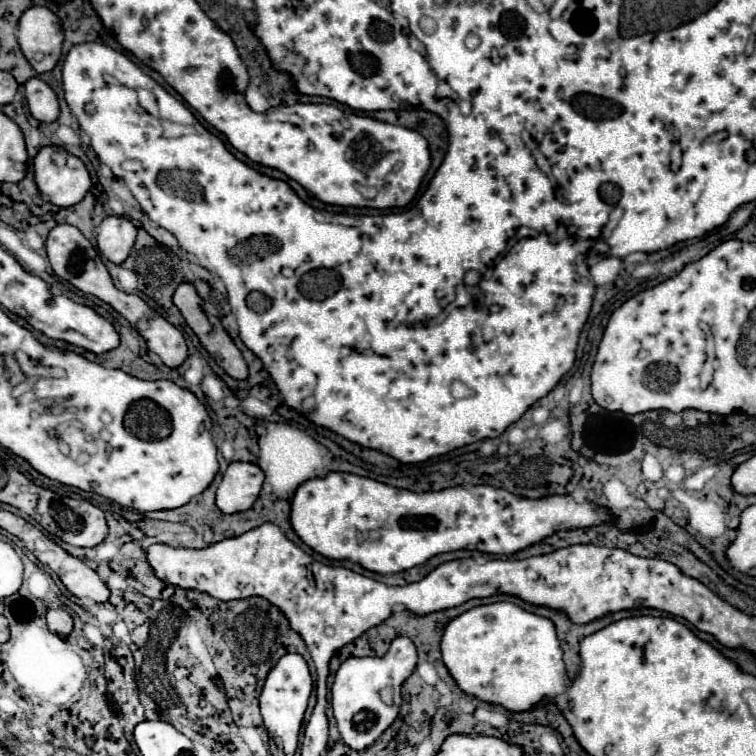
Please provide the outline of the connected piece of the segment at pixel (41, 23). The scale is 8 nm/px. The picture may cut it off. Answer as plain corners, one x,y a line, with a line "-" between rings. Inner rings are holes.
33,6
23,12
17,30
19,46
31,66
41,74
55,68
61,58
63,46
63,26
57,14
45,6
-
41,52
43,58
35,60
35,54

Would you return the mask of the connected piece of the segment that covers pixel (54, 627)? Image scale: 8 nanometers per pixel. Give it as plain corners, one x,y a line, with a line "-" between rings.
49,608
47,610
47,626
53,634
57,634
61,638
67,638
71,628
73,628
73,618
63,608

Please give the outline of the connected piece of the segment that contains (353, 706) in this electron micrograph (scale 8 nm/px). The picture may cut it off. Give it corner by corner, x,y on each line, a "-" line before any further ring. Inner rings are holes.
397,636
383,658
353,658
351,656
339,666
335,674
335,682
331,686
331,696
333,696
331,706
335,712
341,738
349,748
365,750
381,736
383,730
387,730
393,724
403,702
401,684
411,676
415,666
417,666
417,648
413,640
407,636
-
381,690
389,692
387,702
383,700

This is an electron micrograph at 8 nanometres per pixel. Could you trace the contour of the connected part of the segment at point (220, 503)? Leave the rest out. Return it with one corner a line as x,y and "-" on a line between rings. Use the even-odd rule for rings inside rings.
231,462
217,490
217,508
223,514
249,510
259,496
263,478
265,474
257,464

